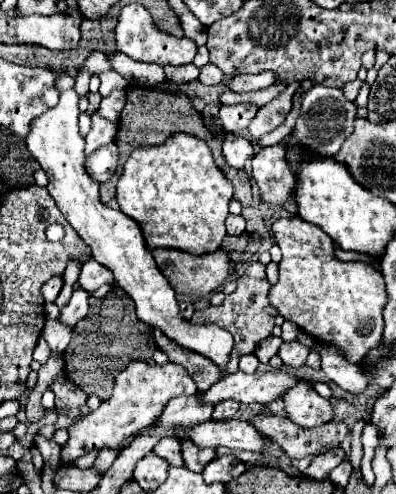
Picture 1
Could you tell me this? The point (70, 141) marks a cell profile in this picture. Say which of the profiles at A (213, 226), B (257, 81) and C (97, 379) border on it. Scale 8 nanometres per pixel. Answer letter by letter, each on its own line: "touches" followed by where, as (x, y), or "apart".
A: touches (139, 226)
B: apart
C: touches (134, 305)

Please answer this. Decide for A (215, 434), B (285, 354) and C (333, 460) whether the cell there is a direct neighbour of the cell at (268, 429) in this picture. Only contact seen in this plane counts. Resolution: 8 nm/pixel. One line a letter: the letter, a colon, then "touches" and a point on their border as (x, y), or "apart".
A: touches (259, 431)
B: apart
C: touches (328, 449)

